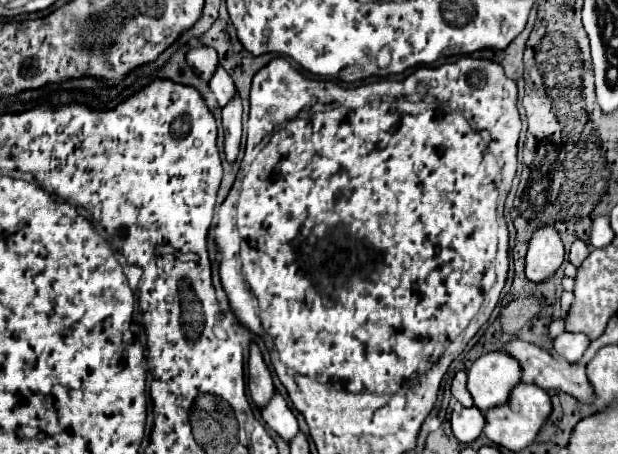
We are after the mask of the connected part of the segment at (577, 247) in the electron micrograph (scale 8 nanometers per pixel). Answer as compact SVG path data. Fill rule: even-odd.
M575 240L575 242L571 244L569 262L571 262L573 266L581 266L581 262L583 262L587 256L589 256L589 248L587 248L587 244L585 244L583 240Z

